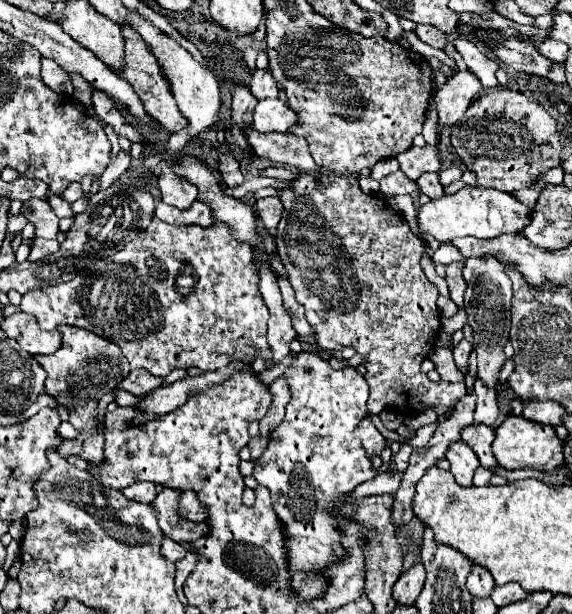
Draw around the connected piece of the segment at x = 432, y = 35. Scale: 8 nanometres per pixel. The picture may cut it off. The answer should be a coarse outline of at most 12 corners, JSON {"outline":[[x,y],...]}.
{"outline":[[418,25],[416,35],[436,49],[450,37],[432,25]]}

